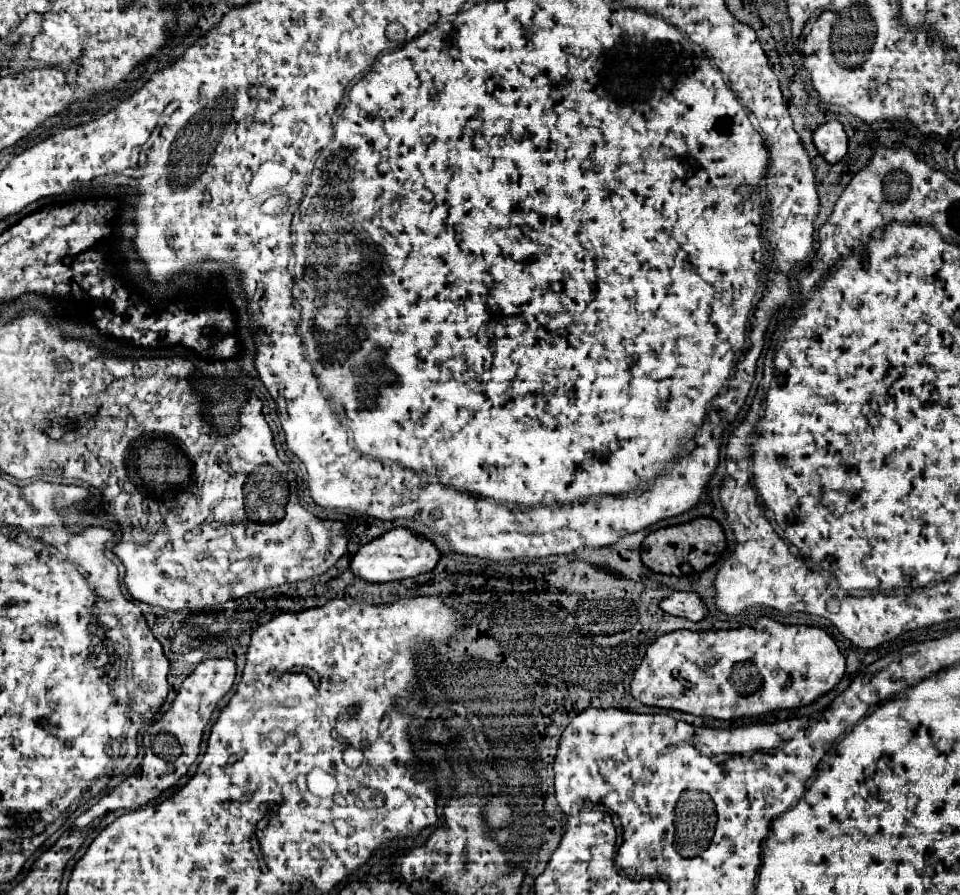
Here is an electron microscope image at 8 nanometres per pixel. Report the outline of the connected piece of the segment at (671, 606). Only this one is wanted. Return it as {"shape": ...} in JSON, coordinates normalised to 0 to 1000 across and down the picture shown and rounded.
{"shape":[[[704,660],[694,669],[690,669],[690,680],[698,687],[715,689],[719,694],[731,694],[738,687],[738,680],[727,667],[727,663],[715,663],[715,660]]]}

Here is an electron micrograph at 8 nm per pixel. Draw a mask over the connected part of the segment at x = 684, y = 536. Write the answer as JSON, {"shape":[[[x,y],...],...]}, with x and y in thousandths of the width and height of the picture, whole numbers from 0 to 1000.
{"shape":[[[729,578],[729,580],[723,580],[713,587],[694,589],[694,591],[685,591],[685,593],[677,596],[669,604],[667,618],[669,618],[669,629],[683,640],[710,642],[713,629],[719,629],[721,636],[729,640],[735,634],[744,631],[756,618],[756,598],[754,598],[754,591],[750,589],[748,582]]]}

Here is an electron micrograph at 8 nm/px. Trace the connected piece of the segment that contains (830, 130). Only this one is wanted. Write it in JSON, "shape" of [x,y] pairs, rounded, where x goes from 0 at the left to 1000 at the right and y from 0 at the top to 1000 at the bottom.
{"shape":[[[863,135],[848,146],[848,162],[863,182],[873,182],[883,169],[883,155],[873,135]]]}

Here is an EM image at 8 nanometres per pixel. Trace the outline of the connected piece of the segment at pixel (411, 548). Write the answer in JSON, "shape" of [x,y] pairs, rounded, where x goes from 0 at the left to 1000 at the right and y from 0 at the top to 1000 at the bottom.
{"shape":[[[408,591],[392,602],[388,602],[385,607],[377,609],[373,613],[373,618],[367,622],[365,636],[377,649],[400,651],[400,649],[415,649],[415,647],[433,645],[438,640],[444,640],[454,634],[456,625],[458,625],[458,616],[450,607],[429,598],[425,591]]]}

